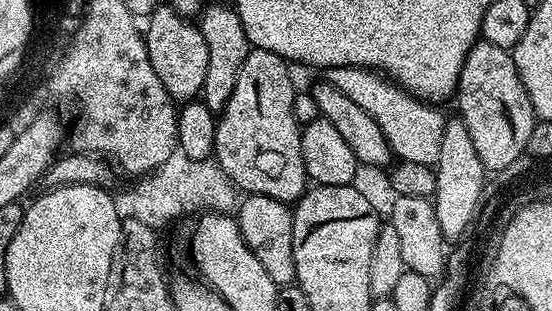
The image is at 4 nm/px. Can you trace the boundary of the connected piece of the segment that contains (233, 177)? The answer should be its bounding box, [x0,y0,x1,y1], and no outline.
[214,48,310,205]

